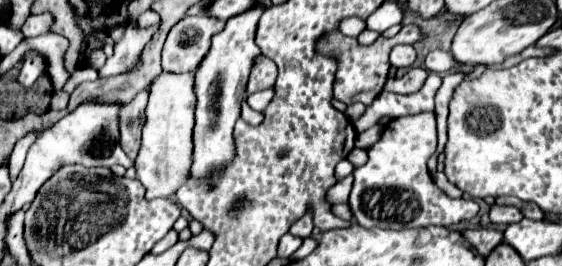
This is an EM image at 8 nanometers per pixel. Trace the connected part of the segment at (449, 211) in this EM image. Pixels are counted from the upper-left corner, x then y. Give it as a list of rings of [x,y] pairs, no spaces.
[[[434,112],[404,116],[386,124],[382,138],[368,148],[368,162],[354,170],[350,210],[360,226],[388,230],[424,228],[430,224],[450,226],[478,214],[478,204],[472,198],[450,198],[432,182],[426,164],[436,152],[436,134]]]

